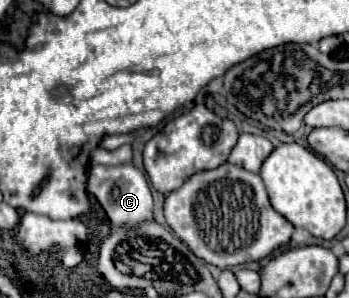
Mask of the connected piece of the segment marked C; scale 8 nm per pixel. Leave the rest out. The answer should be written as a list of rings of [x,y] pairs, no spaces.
[[[121,163],[115,167],[107,165],[91,165],[87,177],[87,191],[97,197],[101,207],[105,209],[109,221],[113,225],[127,225],[127,223],[141,223],[153,219],[153,197],[147,185],[145,175],[133,163]]]

